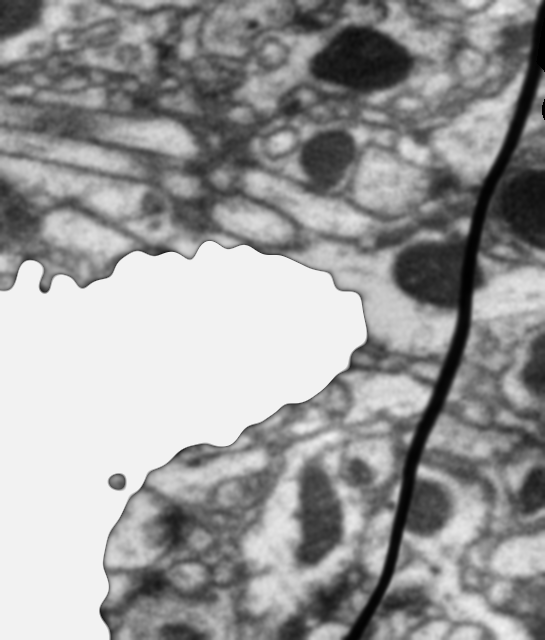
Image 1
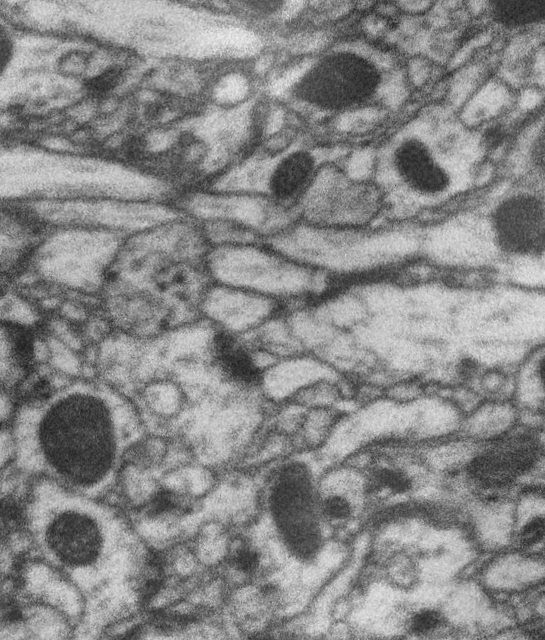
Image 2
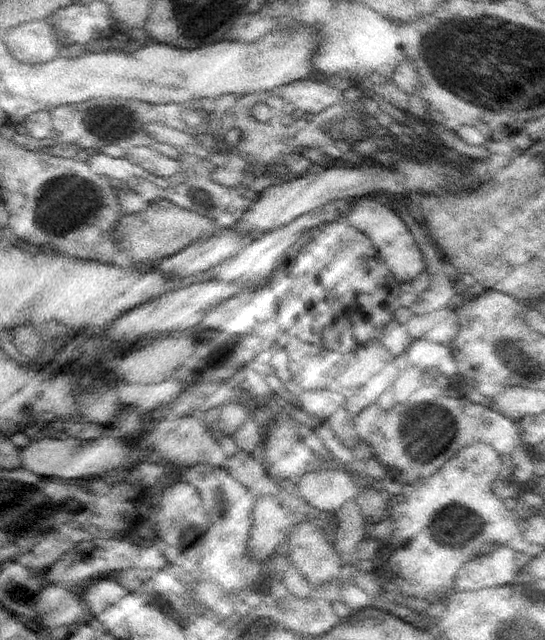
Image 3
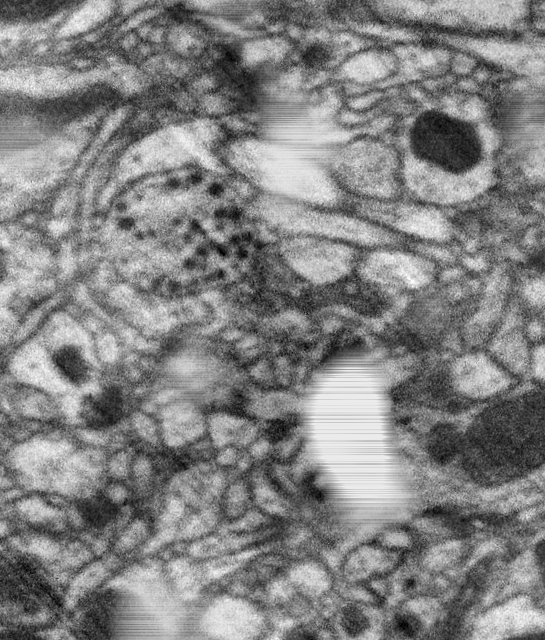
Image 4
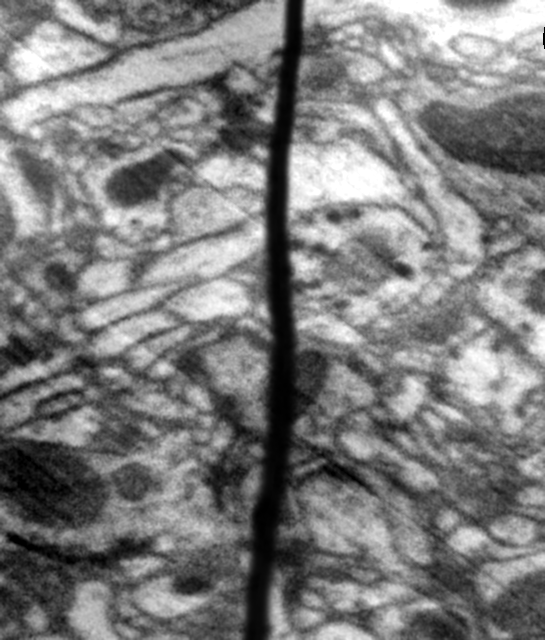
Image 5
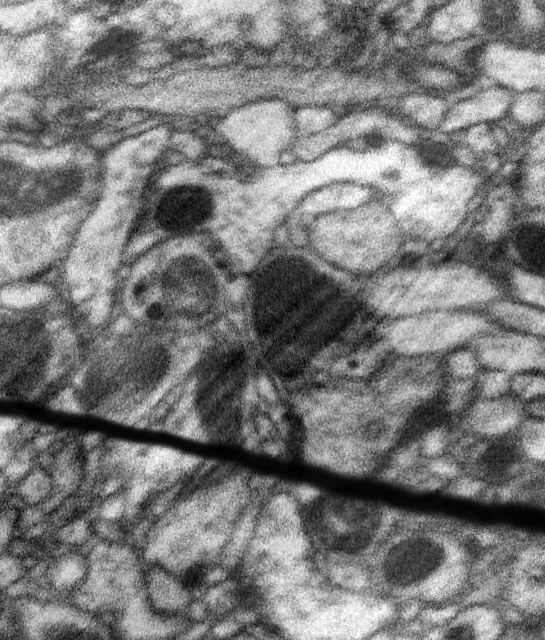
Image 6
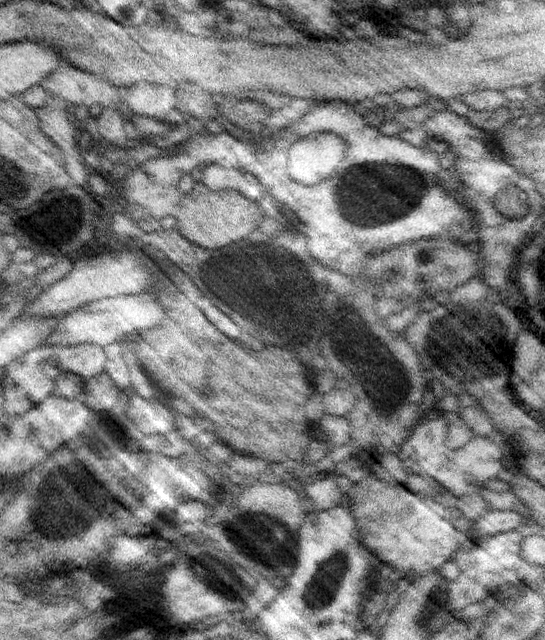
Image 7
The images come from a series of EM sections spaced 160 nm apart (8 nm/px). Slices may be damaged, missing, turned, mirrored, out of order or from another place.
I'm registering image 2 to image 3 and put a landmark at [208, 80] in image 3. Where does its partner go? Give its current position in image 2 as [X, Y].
[263, 49]

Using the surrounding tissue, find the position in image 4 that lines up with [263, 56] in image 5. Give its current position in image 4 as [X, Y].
[305, 19]

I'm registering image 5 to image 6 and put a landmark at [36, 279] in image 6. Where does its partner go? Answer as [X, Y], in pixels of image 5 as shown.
[523, 220]

